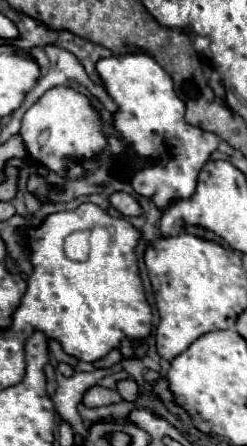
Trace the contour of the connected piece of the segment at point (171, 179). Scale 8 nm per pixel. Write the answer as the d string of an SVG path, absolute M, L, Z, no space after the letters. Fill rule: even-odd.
M125 53L125 55L113 55L107 59L99 59L95 65L105 91L109 97L115 101L117 111L113 113L113 127L119 131L123 137L125 145L129 147L127 155L130 155L130 161L140 161L141 158L153 159L151 164L140 168L133 177L131 177L131 187L137 195L147 197L149 201L155 204L155 207L161 211L167 207L171 199L186 199L191 197L197 187L197 175L201 167L209 161L211 153L217 149L219 137L215 133L207 133L199 127L193 127L185 123L183 113L185 113L185 103L175 95L173 91L173 81L171 77L159 67L155 59L151 59L145 53Z

